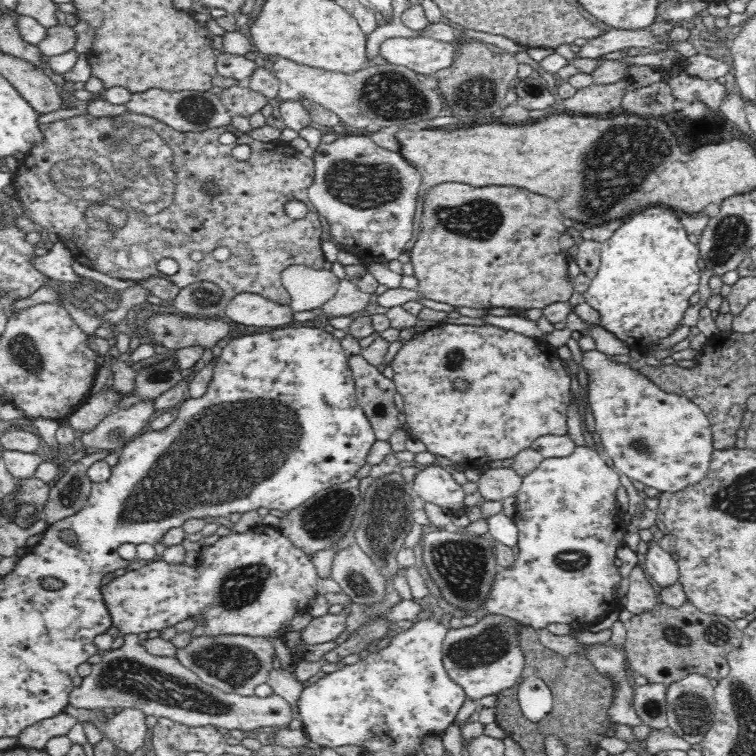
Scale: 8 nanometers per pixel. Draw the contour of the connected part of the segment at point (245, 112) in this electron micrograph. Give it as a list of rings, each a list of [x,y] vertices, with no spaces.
[[[246,83],[224,89],[219,97],[232,116],[252,116],[269,103],[269,98],[251,90]]]

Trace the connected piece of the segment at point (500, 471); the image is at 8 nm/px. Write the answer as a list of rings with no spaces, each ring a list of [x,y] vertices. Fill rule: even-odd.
[[[511,467],[494,468],[481,474],[477,492],[485,501],[501,501],[516,496],[522,482],[523,477]]]

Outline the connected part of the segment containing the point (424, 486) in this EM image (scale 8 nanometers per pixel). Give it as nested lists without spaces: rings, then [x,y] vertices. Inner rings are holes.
[[[437,463],[420,470],[409,490],[416,491],[426,502],[451,510],[465,509],[464,499],[468,496],[452,474]]]

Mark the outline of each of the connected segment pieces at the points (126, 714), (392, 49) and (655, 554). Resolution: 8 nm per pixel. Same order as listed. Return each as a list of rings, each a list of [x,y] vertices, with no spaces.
[[[68,706],[64,712],[74,716],[77,722],[91,721],[103,735],[112,740],[119,750],[132,755],[144,746],[144,738],[148,734],[146,714],[142,709],[128,707],[116,713],[110,720],[103,720],[95,710],[72,708]]]
[[[394,37],[380,44],[380,56],[390,64],[411,68],[417,74],[431,79],[436,72],[448,68],[456,58],[457,47],[453,42],[442,42],[433,38]]]
[[[652,539],[647,544],[648,552],[646,552],[644,568],[649,578],[661,587],[678,583],[679,571],[676,560],[661,548],[658,541]]]

